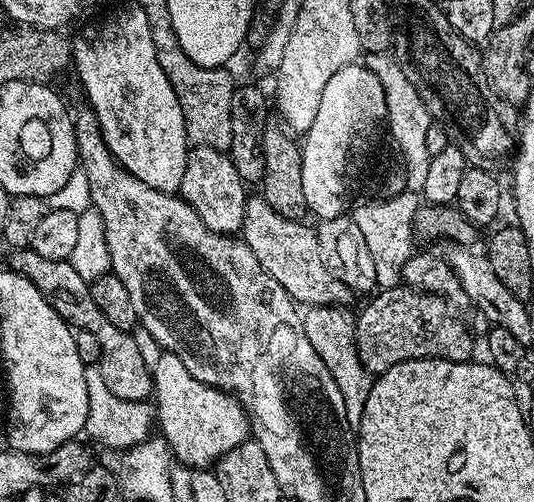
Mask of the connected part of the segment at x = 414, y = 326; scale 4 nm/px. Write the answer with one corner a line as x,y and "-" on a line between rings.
400,285
372,294
367,308
357,315
358,350
368,351
382,365
434,357
459,362
470,360
471,350
475,347
471,331
441,296
411,285

